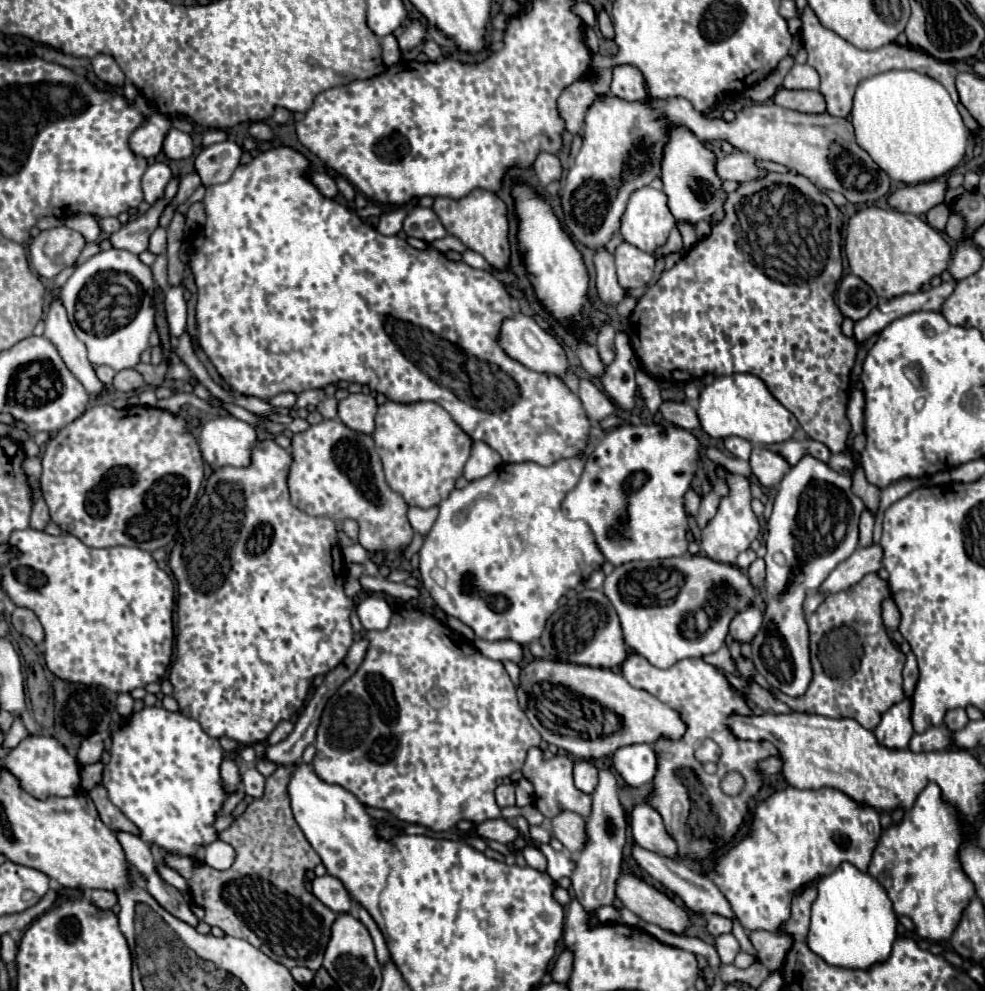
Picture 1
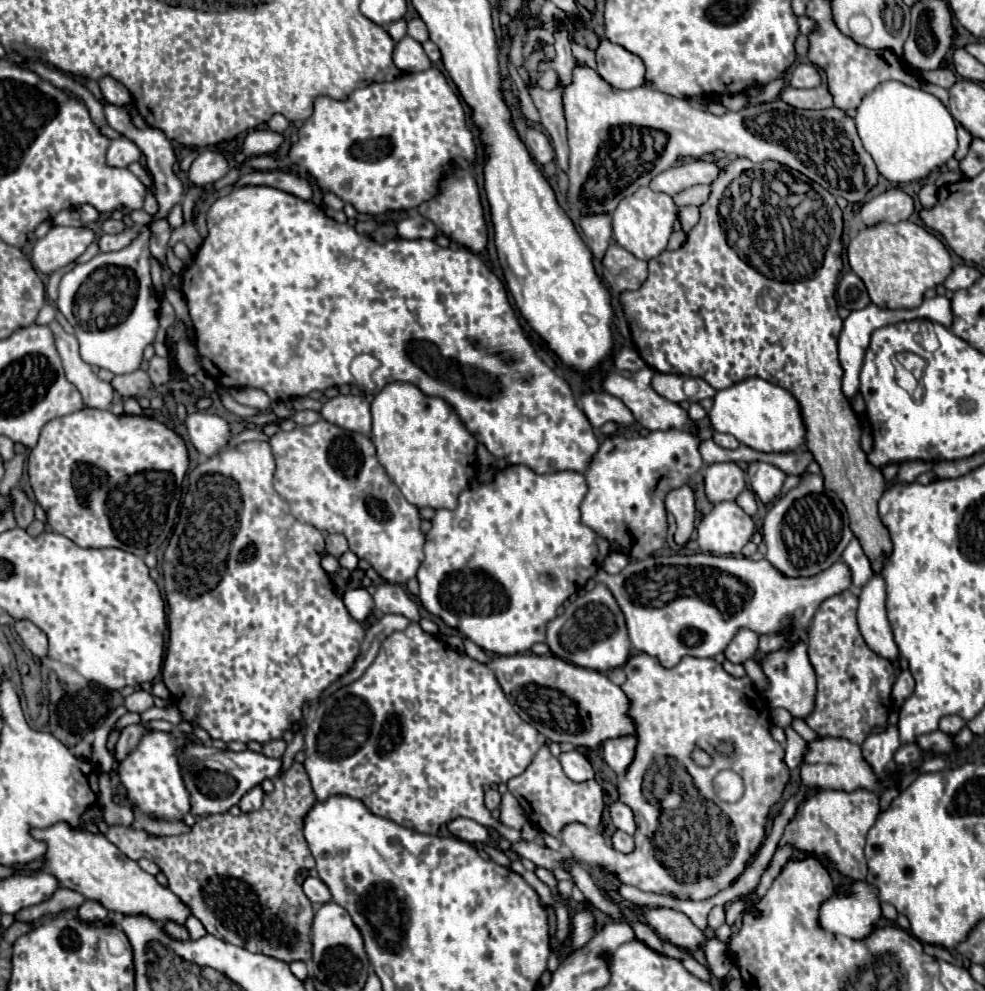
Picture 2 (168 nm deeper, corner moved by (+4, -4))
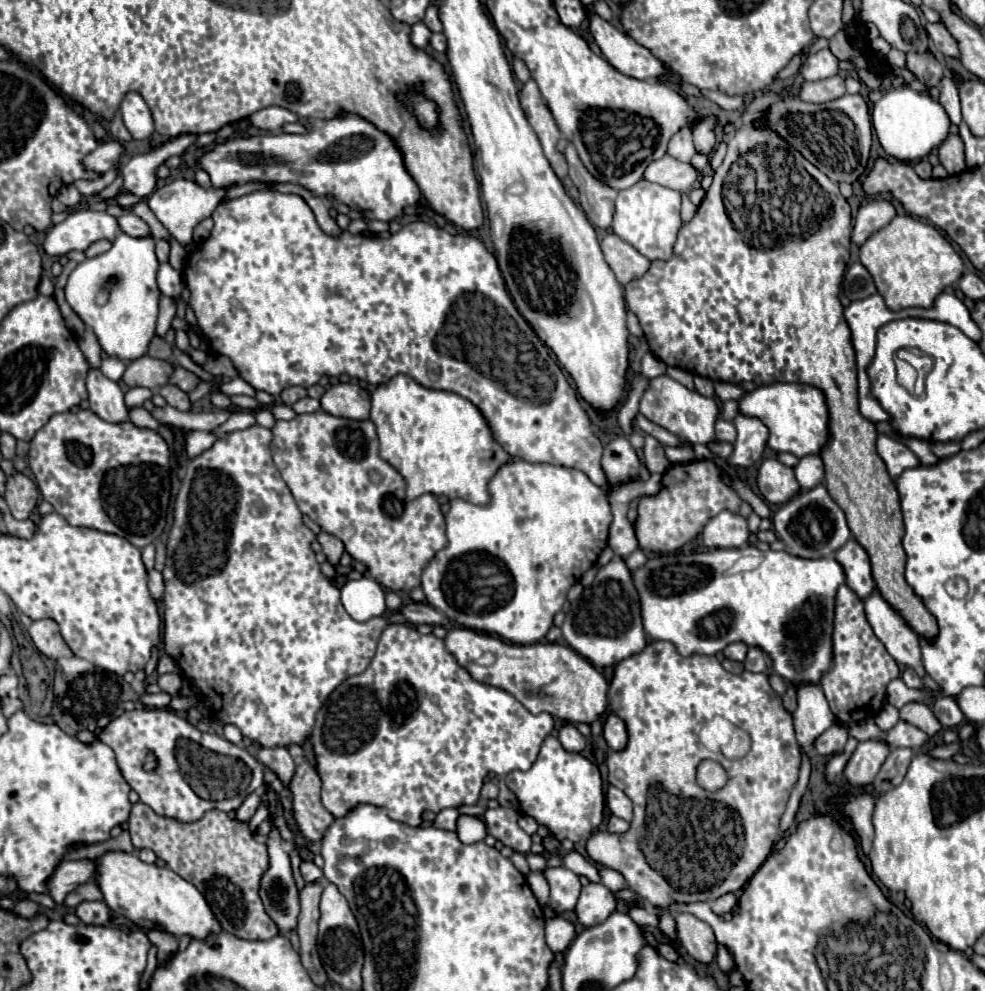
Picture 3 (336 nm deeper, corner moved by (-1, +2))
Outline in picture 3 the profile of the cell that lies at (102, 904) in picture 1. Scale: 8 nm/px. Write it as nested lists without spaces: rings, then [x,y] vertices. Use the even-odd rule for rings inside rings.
[[[83,902],[75,910],[77,918],[83,924],[93,924],[93,926],[109,926],[113,924],[113,912],[105,902]]]

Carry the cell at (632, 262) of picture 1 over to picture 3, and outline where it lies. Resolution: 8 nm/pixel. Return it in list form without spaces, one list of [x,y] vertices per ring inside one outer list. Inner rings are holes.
[[[607,234],[601,240],[601,250],[621,284],[631,282],[649,270],[651,262],[643,254],[639,254],[633,246],[623,242],[617,234]]]

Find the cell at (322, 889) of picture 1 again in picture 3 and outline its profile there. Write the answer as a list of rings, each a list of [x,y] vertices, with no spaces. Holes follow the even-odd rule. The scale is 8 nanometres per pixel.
[[[301,862],[299,870],[301,870],[301,876],[303,876],[305,882],[323,880],[323,872],[321,872],[321,868],[317,868],[313,862]]]

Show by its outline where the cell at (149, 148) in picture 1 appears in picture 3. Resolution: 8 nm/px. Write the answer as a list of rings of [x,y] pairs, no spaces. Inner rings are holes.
[[[109,138],[109,140],[99,142],[99,146],[97,146],[93,152],[87,154],[87,160],[83,160],[83,166],[85,166],[89,172],[103,174],[103,172],[107,172],[107,170],[119,160],[121,154],[123,154],[121,142]]]

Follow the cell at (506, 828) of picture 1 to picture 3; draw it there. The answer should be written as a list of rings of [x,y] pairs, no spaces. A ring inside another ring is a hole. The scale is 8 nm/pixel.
[[[445,808],[443,812],[439,812],[433,820],[435,828],[443,828],[443,830],[455,830],[455,822],[457,822],[459,812],[455,808]]]

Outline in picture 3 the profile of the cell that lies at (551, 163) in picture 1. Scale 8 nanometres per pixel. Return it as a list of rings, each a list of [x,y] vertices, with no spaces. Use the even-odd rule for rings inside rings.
[[[527,80],[523,84],[523,90],[519,94],[521,98],[521,108],[531,124],[531,128],[535,130],[535,134],[539,136],[539,142],[543,146],[543,152],[547,156],[547,160],[553,164],[555,172],[561,176],[565,174],[565,156],[557,150],[557,142],[561,138],[561,132],[537,88],[537,84],[533,80]]]

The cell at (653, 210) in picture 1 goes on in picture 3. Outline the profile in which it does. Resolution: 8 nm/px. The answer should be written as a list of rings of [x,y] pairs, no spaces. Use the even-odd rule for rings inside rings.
[[[639,180],[627,190],[619,190],[615,200],[615,214],[613,214],[613,232],[631,244],[637,252],[641,252],[649,260],[669,260],[673,256],[673,246],[677,240],[677,232],[683,226],[681,216],[681,194],[663,188],[659,184],[651,184],[647,180]]]

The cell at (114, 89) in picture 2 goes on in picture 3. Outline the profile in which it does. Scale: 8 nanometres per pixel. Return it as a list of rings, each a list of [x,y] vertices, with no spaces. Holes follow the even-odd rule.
[[[129,92],[121,102],[121,116],[135,140],[145,140],[153,134],[153,118],[145,100],[137,92]]]

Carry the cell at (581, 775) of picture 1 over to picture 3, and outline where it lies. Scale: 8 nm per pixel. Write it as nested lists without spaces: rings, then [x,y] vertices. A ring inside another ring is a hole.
[[[565,724],[559,728],[559,742],[569,750],[569,752],[581,752],[585,748],[585,738],[583,734],[575,728],[575,724]]]

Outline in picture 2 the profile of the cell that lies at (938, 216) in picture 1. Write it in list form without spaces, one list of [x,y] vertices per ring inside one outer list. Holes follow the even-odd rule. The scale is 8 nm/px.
[[[926,184],[922,190],[920,190],[920,194],[918,194],[918,198],[920,198],[920,204],[926,208],[926,210],[930,210],[930,208],[934,208],[936,206],[936,186],[934,184]]]

